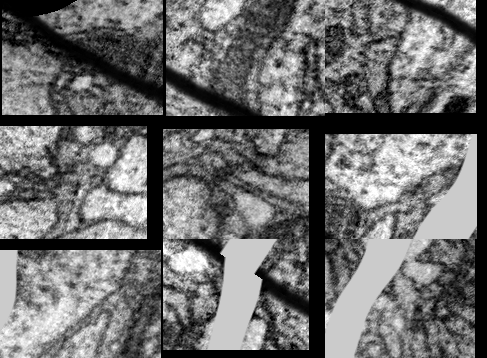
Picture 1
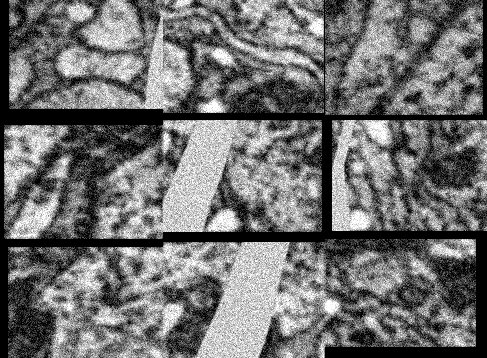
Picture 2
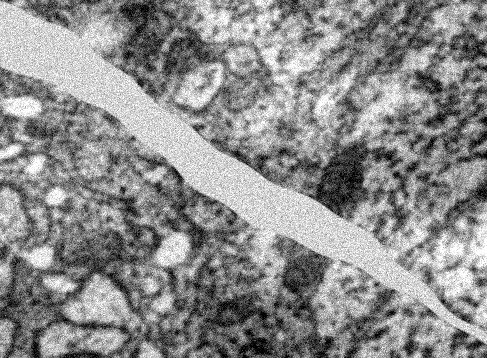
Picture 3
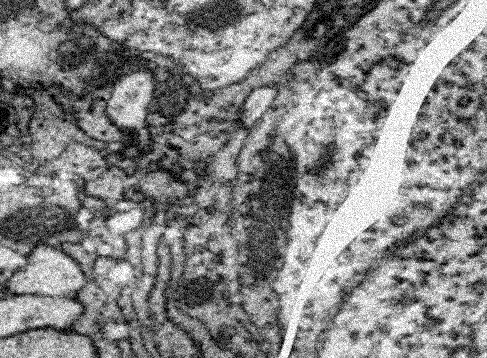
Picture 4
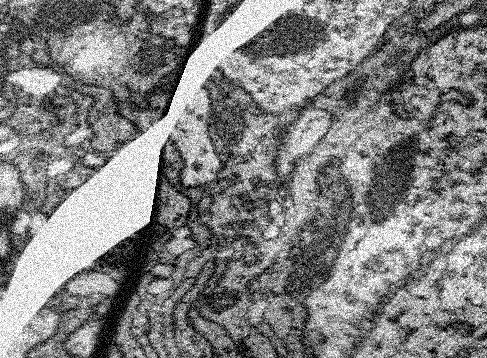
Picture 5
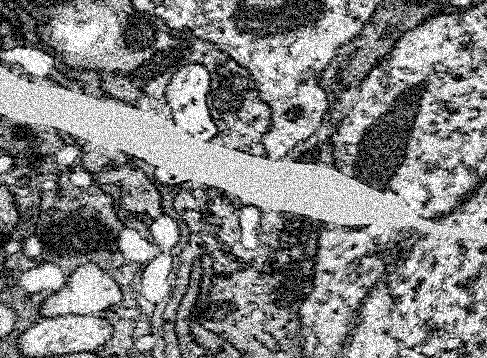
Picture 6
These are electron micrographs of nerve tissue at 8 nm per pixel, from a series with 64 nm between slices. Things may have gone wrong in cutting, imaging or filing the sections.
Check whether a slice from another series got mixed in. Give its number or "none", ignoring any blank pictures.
none

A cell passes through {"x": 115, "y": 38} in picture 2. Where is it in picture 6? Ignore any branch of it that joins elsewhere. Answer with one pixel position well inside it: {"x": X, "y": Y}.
{"x": 88, "y": 290}

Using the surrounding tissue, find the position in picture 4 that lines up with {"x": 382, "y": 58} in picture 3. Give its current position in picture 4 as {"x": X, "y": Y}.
{"x": 306, "y": 67}

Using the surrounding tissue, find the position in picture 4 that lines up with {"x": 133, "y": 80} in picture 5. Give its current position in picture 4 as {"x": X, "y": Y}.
{"x": 61, "y": 79}

